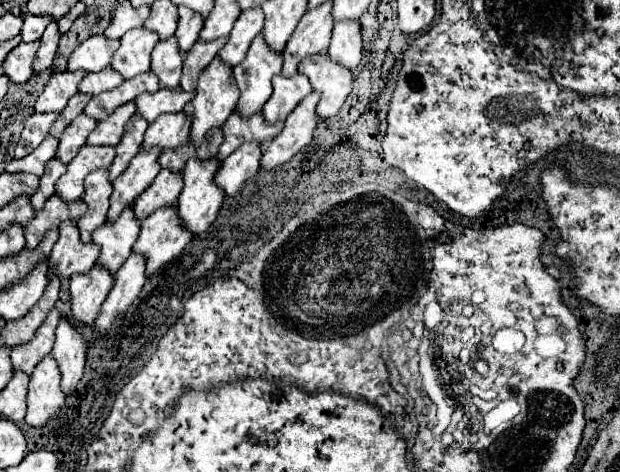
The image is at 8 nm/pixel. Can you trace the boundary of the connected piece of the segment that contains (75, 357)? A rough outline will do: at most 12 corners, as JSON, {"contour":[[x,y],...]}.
{"contour":[[61,317],[51,353],[69,393],[83,377],[87,343]]}

